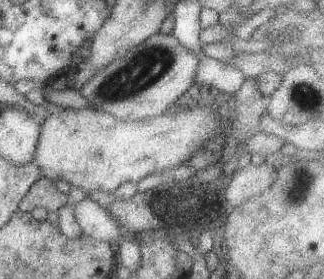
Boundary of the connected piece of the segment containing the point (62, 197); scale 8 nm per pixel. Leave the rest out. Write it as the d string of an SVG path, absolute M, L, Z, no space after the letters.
M41 176L20 202L19 211L31 213L35 208L43 207L48 212L58 213L68 204L70 204L69 195L59 192L51 179Z

